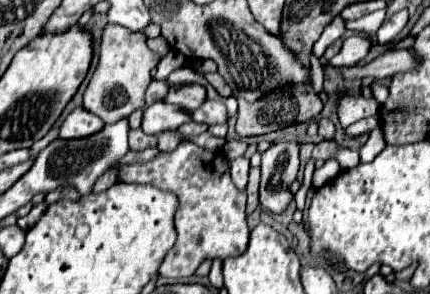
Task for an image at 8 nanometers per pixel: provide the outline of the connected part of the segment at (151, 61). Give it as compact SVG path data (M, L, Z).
M109 23L103 29L99 45L97 69L83 93L83 107L107 121L119 121L145 105L145 89L151 81L151 69L157 67L159 55L147 47L147 37L141 31L131 31L121 25Z

